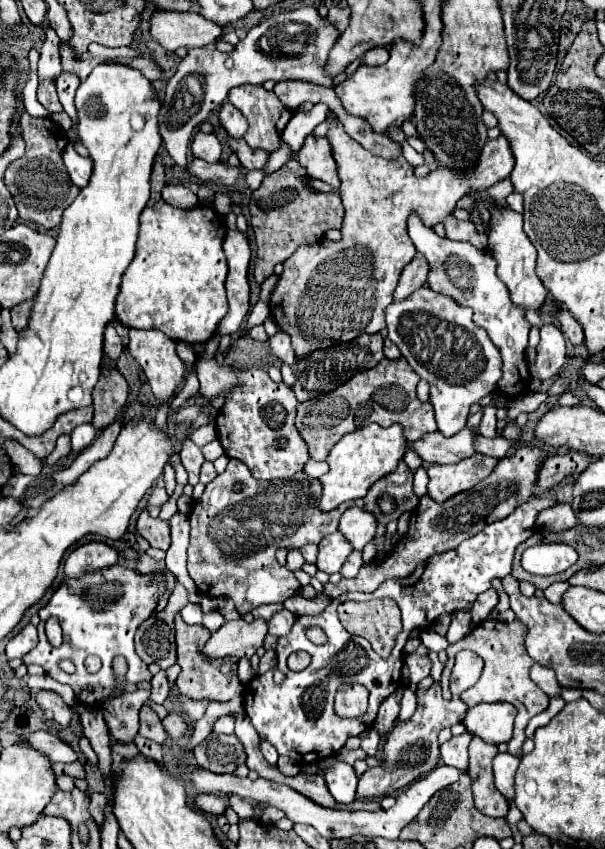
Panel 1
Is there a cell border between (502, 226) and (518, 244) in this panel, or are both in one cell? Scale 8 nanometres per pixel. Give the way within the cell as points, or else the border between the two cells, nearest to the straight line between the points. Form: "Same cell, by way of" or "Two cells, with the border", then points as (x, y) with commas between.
Same cell, by way of (513, 234)

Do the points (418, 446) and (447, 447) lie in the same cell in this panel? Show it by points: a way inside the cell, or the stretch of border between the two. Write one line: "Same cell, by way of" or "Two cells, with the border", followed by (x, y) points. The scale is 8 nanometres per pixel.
Same cell, by way of (432, 451)

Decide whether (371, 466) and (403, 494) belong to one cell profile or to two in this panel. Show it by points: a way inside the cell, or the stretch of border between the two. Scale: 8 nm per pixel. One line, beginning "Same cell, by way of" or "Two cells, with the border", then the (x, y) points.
Two cells, with the border (347, 503), (364, 498), (368, 490), (371, 489), (372, 484), (380, 481), (380, 478), (383, 478), (386, 474), (396, 470), (398, 464), (403, 459)

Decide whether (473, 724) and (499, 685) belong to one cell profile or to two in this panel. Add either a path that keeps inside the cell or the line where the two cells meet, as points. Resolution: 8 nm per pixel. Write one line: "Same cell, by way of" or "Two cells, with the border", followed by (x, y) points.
Two cells, with the border (469, 707), (482, 703), (495, 704), (496, 702), (509, 702), (512, 706), (515, 706), (517, 710), (515, 729), (513, 729), (513, 738), (507, 743)

